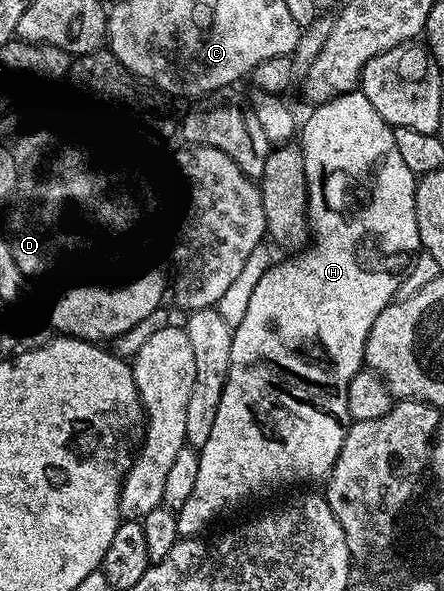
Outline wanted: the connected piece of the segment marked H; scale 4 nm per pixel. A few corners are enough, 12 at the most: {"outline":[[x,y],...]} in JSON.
{"outline":[[361,92],[300,128],[312,243],[234,328],[194,538],[325,481],[417,253],[416,177]]}

